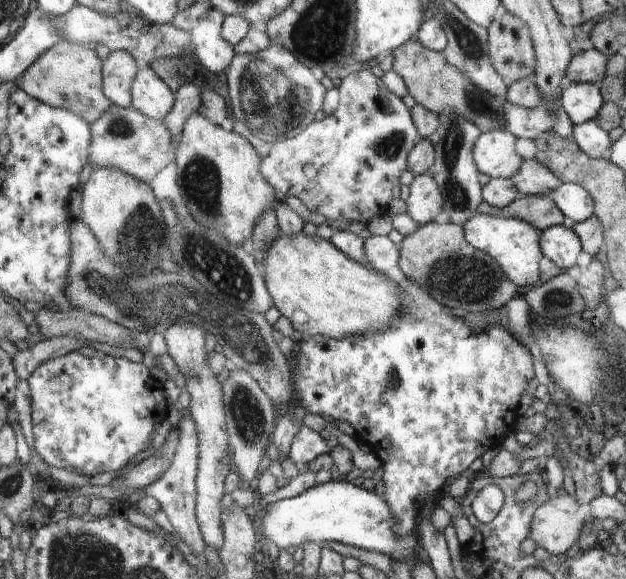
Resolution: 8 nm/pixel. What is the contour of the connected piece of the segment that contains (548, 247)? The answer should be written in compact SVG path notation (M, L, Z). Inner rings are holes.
M563 225L544 230L540 244L543 245L544 256L558 268L566 270L566 266L572 266L578 260L580 238L576 236L574 230L565 228Z

